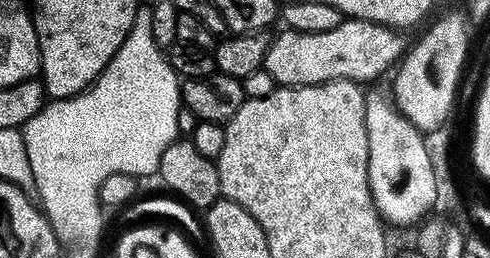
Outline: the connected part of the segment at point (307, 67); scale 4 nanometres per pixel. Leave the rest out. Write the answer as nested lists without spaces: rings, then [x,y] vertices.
[[[349,17],[343,18],[336,29],[328,29],[324,33],[282,29],[278,36],[275,34],[271,38],[266,49],[264,70],[275,84],[284,87],[307,87],[333,79],[353,79],[359,85],[366,85],[369,79],[384,74],[386,70],[389,72],[401,60],[408,47],[402,35],[401,30],[382,23]]]

